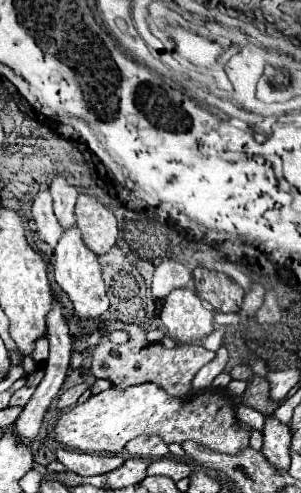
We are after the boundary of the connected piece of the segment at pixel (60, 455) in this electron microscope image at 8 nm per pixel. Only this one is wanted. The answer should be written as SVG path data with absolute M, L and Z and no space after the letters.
M59 448L57 450L57 460L67 468L77 472L79 476L93 476L93 474L103 474L119 468L123 464L121 456L103 456L103 454L83 454L77 450L67 450Z

